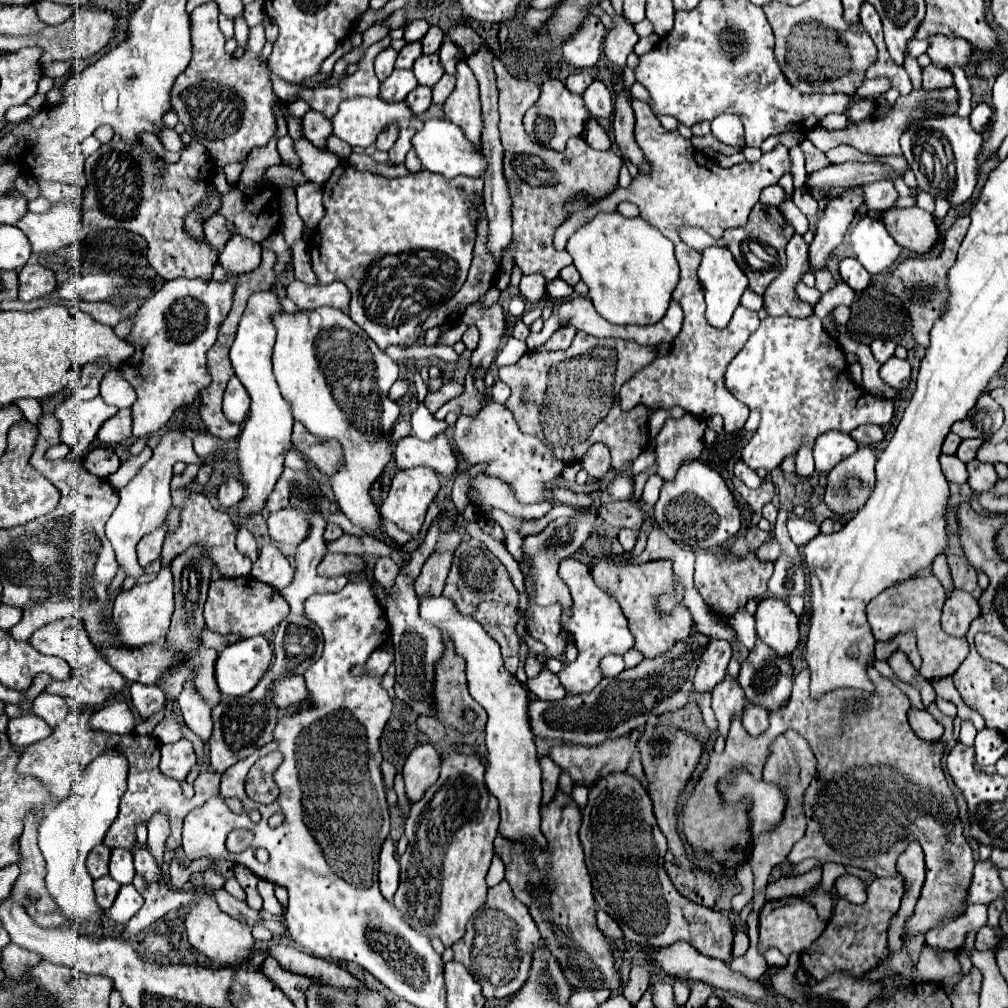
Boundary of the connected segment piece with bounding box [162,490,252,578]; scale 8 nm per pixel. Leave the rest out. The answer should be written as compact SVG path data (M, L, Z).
M174 490L172 492L172 504L174 506L182 506L182 514L180 514L180 528L166 536L164 546L162 546L162 564L170 564L178 554L182 554L190 544L200 542L202 546L208 548L208 556L212 558L212 562L216 564L216 568L220 570L222 576L228 578L238 578L238 576L248 576L252 562L246 554L240 554L236 548L236 524L232 522L232 518L220 510L216 510L208 498L200 492L192 492L186 496L186 490Z

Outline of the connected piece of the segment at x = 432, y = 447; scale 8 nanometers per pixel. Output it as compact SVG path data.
M438 434L428 442L418 440L416 436L404 436L396 442L394 460L398 468L414 468L418 464L424 464L442 476L456 474L456 458L446 434Z

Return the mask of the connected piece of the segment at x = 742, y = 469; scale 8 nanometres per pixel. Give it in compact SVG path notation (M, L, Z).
M736 462L734 466L734 474L748 486L748 488L758 488L764 484L764 478L760 478L754 470L750 470L744 462Z

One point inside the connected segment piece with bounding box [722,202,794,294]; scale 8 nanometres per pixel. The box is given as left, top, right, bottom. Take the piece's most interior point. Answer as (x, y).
(758, 248)

